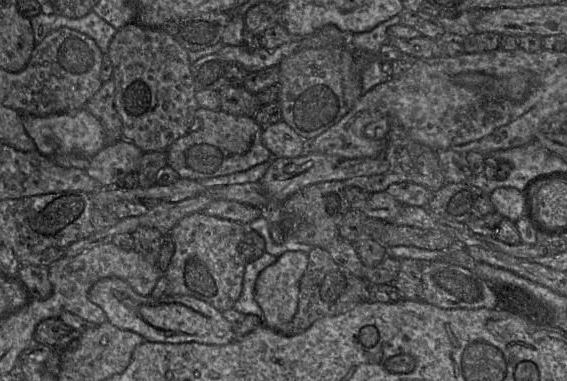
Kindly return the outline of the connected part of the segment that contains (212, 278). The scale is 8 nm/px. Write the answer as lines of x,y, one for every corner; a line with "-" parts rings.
201,212
180,219
169,232
174,254
164,273
171,295
187,295
202,300
220,312
232,309
241,295
246,262
238,246
246,226

